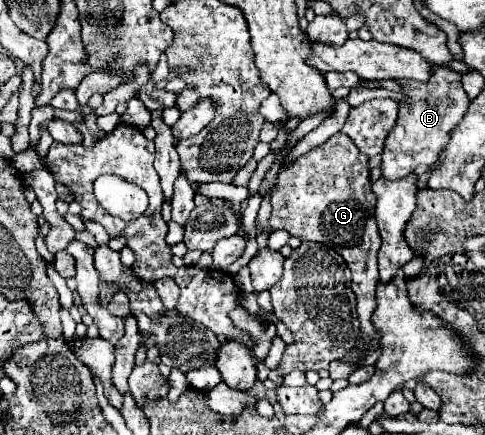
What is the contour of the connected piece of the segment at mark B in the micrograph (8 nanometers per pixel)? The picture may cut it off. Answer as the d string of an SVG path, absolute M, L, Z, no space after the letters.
M431 66L431 78L427 82L397 80L403 98L399 100L399 118L387 136L380 166L381 177L389 180L411 174L417 166L433 166L439 158L441 146L449 140L449 130L463 118L469 98L461 86L461 74L447 66Z

